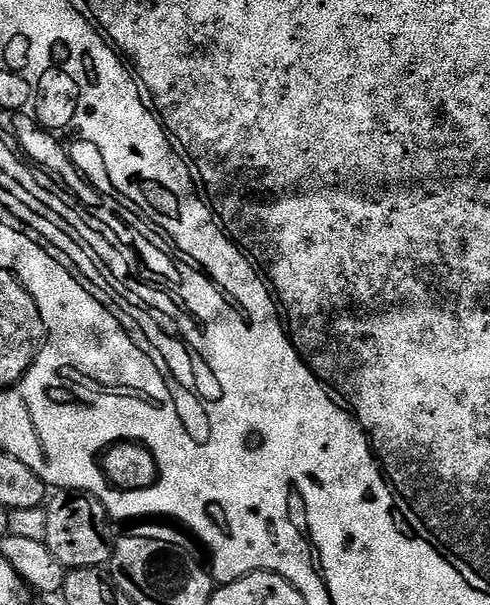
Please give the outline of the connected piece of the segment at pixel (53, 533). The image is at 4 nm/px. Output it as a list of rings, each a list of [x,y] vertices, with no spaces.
[[[64,489],[55,492],[45,506],[45,513],[46,546],[48,551],[52,551],[52,555],[56,555],[56,559],[60,559],[60,563],[66,570],[109,566],[116,540],[115,534],[110,534],[112,518],[106,512],[106,508],[90,493],[81,493],[79,489]]]

